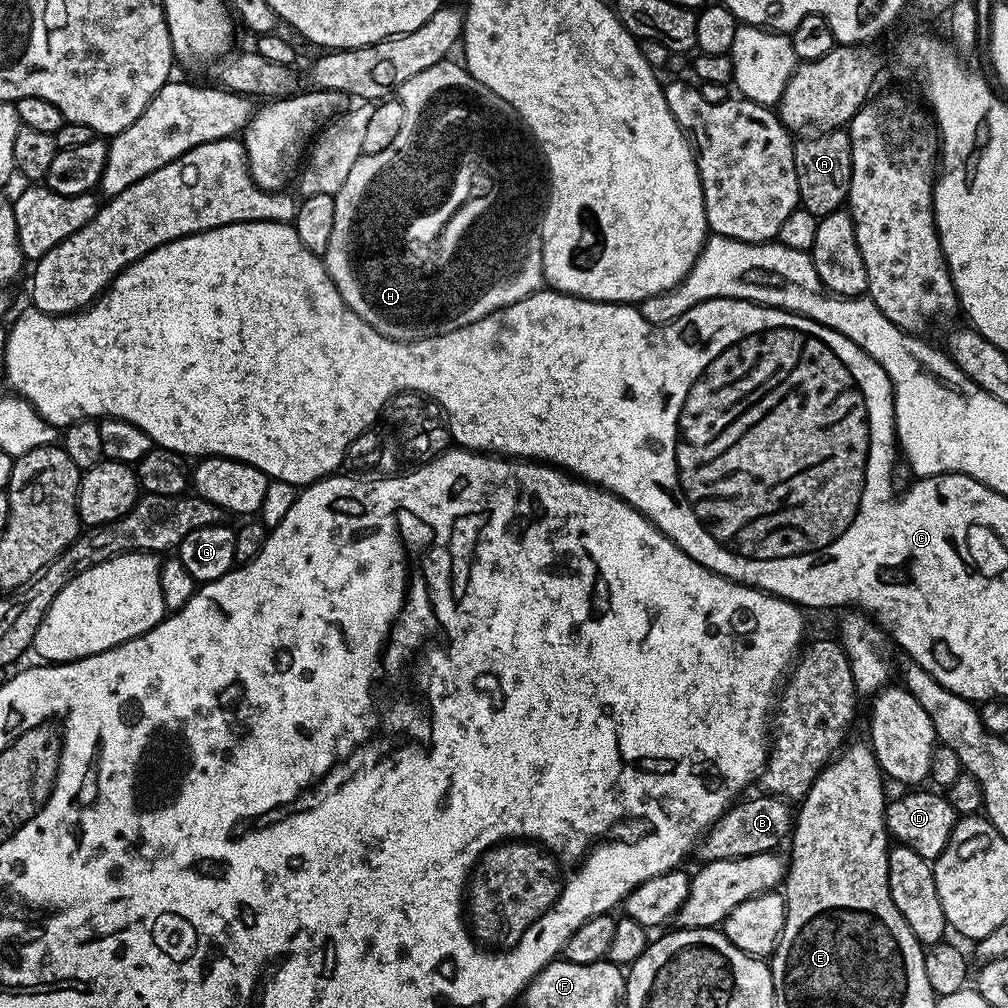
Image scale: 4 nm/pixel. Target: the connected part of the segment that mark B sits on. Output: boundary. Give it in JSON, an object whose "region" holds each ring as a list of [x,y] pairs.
{"region":[[[749,795],[747,798],[737,800],[731,808],[721,814],[719,820],[713,822],[711,828],[700,837],[694,849],[697,861],[709,864],[726,858],[746,858],[763,852],[776,852],[779,844],[789,839],[794,827],[793,805],[783,796],[759,795]]]}

